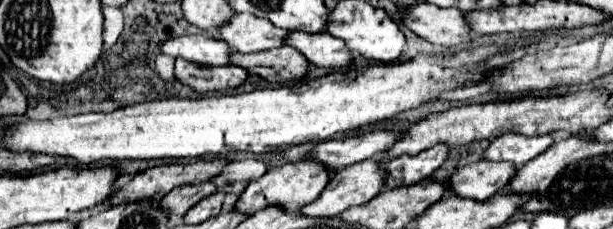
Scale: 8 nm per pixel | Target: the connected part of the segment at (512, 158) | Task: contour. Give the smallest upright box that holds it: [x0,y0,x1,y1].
[483,133,553,167]

